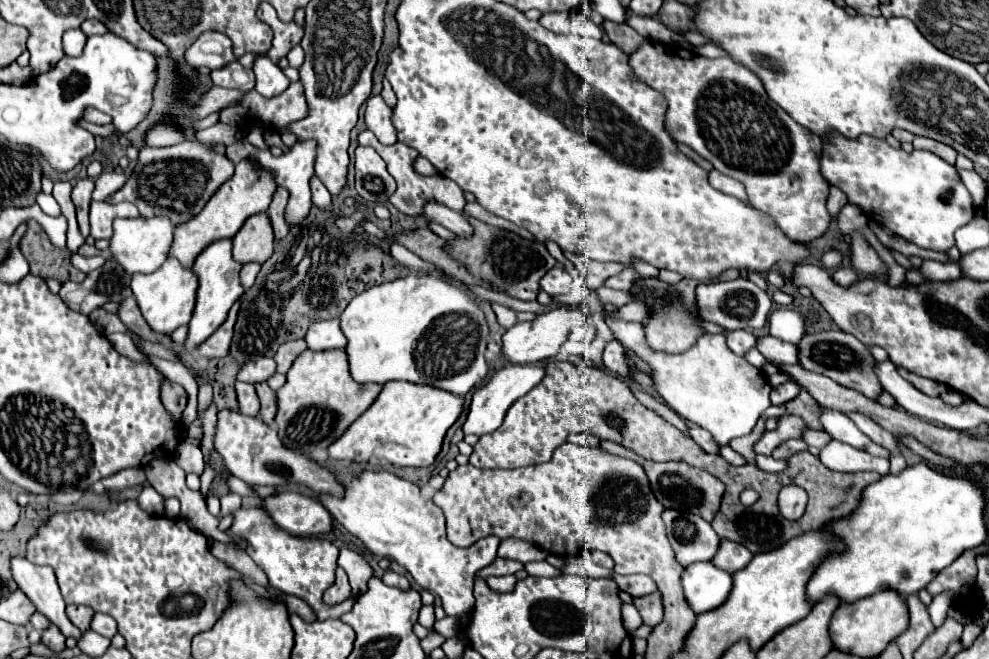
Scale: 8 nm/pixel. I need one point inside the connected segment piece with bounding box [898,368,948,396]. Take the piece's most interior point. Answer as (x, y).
(929, 387)

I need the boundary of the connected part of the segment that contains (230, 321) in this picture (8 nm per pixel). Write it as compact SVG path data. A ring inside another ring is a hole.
M236 302L226 318L226 322L204 342L200 344L200 348L196 350L196 354L200 358L222 358L227 356L230 350L230 344L234 332L234 324L236 324L236 316L238 316L238 310L240 310L240 302Z

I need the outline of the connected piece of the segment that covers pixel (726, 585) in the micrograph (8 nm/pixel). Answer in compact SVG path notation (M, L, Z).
M694 562L684 568L684 598L696 614L718 608L732 588L732 576L712 562Z

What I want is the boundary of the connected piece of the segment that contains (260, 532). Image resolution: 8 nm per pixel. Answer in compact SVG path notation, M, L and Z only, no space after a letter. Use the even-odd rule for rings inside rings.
M240 508L236 512L232 512L232 526L230 526L230 534L240 538L246 544L246 552L248 556L266 572L268 582L272 588L276 588L278 592L284 594L292 594L302 598L316 614L318 620L326 620L326 618L340 618L344 612L348 612L356 597L351 596L338 606L324 606L322 602L322 594L324 590L328 590L334 582L334 572L338 568L336 560L338 560L338 548L336 544L332 544L330 540L322 540L316 536L292 536L286 534L282 530L278 530L272 520L268 520L266 512L258 510L258 508Z

